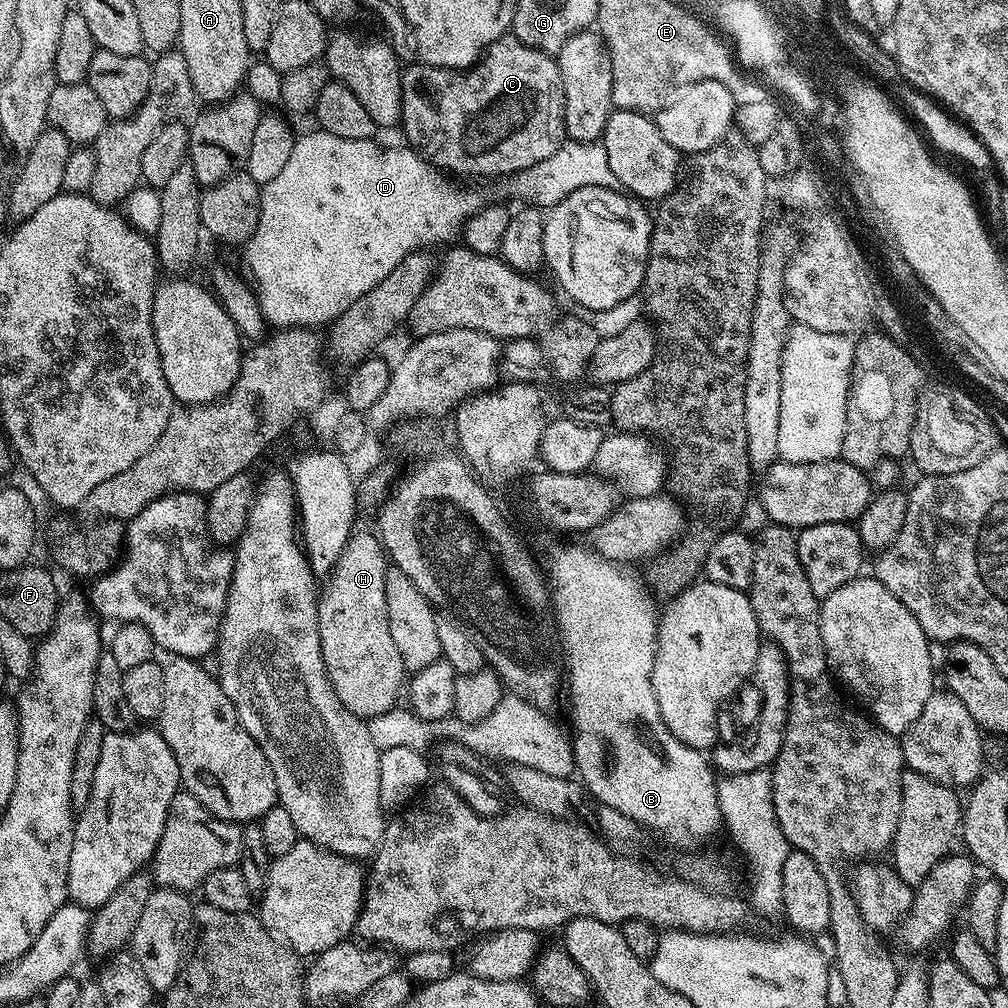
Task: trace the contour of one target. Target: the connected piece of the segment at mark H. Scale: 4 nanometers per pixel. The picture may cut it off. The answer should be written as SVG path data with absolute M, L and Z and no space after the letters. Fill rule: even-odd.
M353 531L346 542L338 562L328 573L318 596L316 609L320 623L320 641L322 642L322 658L328 671L330 682L334 686L334 694L355 716L371 718L378 714L386 714L397 707L402 689L406 684L406 669L402 662L402 654L394 647L394 638L390 635L390 622L386 618L386 574L390 561L384 551L380 537L375 531Z

